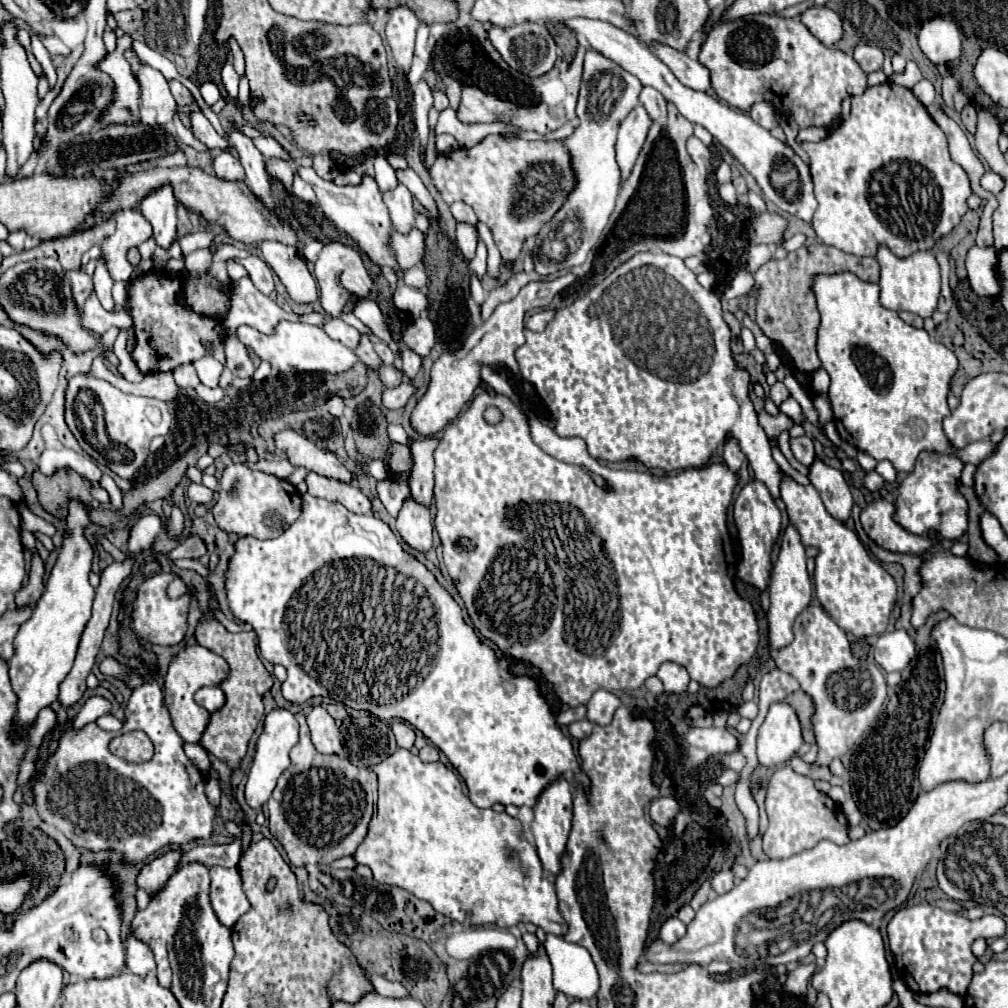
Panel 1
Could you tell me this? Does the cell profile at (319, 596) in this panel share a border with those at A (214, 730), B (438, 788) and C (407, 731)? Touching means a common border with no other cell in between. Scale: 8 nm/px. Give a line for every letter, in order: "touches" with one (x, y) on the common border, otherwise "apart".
A: touches (257, 643)
B: touches (475, 804)
C: touches (403, 720)

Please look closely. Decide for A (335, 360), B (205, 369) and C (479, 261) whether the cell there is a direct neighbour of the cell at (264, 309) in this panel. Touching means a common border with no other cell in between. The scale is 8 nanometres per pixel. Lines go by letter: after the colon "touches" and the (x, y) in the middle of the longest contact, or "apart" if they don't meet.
A: touches (275, 326)
B: apart
C: apart

